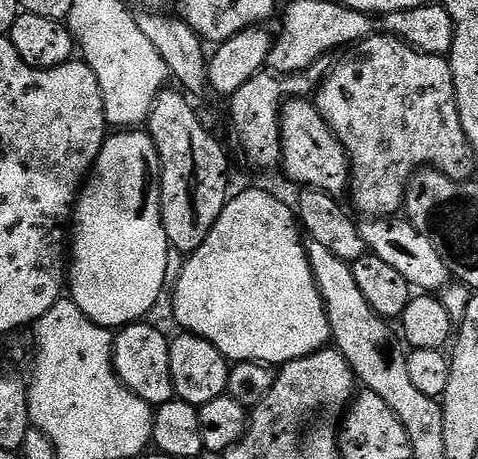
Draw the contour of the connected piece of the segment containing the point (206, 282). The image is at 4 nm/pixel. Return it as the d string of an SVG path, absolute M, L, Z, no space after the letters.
M242 191L235 199L233 196L220 213L216 225L212 225L208 237L204 237L204 245L200 245L200 249L196 249L185 260L183 273L180 274L180 279L172 288L174 319L182 326L181 330L198 336L205 343L212 344L231 364L265 363L267 365L275 365L274 363L278 363L277 365L285 365L323 350L331 342L330 326L328 325L324 303L314 280L314 274L310 269L310 262L306 257L307 244L305 242L302 243L302 239L304 240L304 235L300 230L295 208L291 204L289 207L288 204L281 203L276 196L269 195L266 191Z

